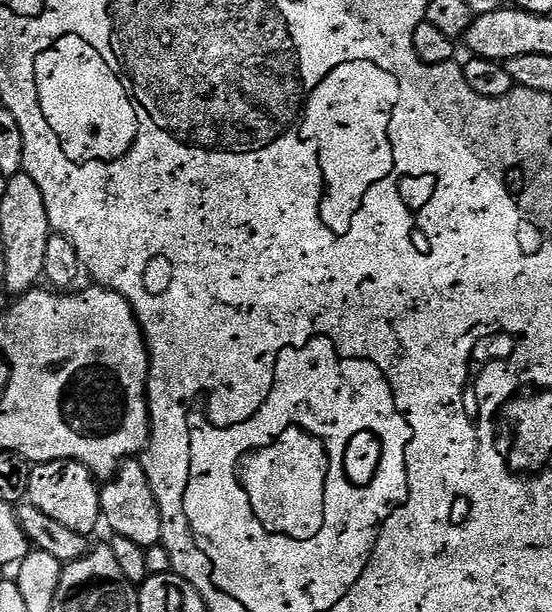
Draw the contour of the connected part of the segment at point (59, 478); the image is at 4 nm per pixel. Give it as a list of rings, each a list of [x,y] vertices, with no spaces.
[[[57,460],[33,465],[27,490],[28,502],[36,506],[36,510],[44,510],[48,518],[68,526],[68,530],[76,530],[80,534],[90,536],[97,530],[98,524],[100,528],[102,493],[99,481],[88,470],[88,466],[75,460]]]

